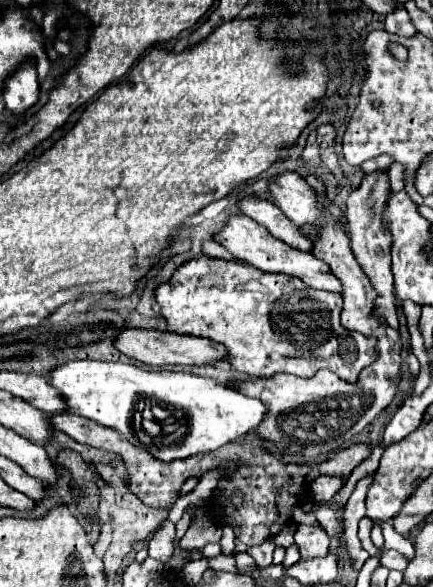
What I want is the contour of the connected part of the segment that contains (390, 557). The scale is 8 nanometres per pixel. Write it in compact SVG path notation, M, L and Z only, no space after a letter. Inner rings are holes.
M383 551L381 555L381 565L387 567L387 569L397 569L397 571L405 571L407 567L407 557L403 557L401 553L397 551Z

